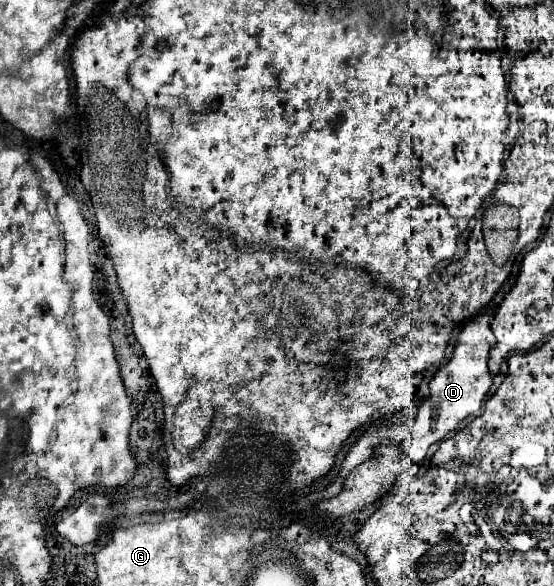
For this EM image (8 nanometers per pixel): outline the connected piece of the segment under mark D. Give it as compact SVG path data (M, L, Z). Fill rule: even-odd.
M489 307L487 311L483 311L479 317L465 321L461 325L459 331L459 341L453 349L453 357L451 361L437 371L437 375L431 379L429 387L431 387L431 397L427 401L423 401L423 405L419 407L417 419L411 427L411 439L405 445L405 455L413 461L413 463L421 463L431 447L431 443L441 441L449 431L453 431L457 427L457 423L469 415L479 413L489 387L493 383L493 375L489 373L487 367L487 357L489 351L495 347L495 335L491 329L491 319L495 319L497 307ZM435 409L439 411L439 417L435 423L431 423L431 415L435 413Z

